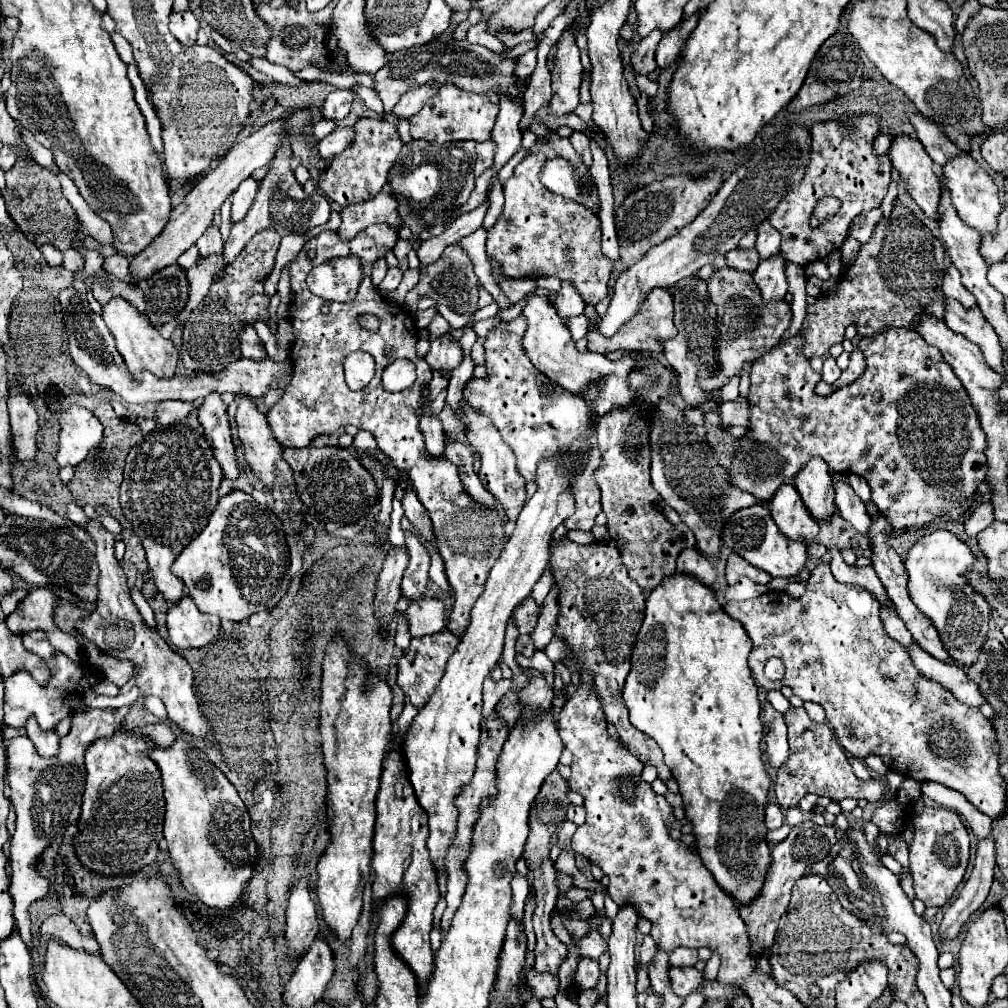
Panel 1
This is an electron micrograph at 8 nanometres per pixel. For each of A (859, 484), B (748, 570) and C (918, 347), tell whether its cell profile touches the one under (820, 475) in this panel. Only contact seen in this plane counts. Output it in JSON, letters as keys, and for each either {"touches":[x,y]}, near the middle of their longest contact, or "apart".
{"A":"apart","B":"apart","C":{"touches":[808,462]}}

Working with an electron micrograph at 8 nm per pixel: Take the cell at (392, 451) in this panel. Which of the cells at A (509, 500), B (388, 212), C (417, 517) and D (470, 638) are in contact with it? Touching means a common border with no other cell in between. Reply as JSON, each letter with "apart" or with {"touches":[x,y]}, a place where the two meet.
{"A":{"touches":[501,512]},"B":{"touches":[361,230]},"C":{"touches":[425,510]},"D":{"touches":[483,590]}}

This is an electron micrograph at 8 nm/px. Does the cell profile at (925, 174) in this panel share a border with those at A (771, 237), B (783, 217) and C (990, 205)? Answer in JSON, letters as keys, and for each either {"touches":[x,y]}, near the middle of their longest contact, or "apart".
{"A":"apart","B":{"touches":[890,160]},"C":{"touches":[940,176]}}

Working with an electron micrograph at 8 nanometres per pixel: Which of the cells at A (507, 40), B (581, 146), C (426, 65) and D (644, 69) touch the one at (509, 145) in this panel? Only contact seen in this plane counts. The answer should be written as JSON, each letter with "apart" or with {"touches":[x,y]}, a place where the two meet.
{"A":"apart","B":"apart","C":{"touches":[509,94]},"D":"apart"}

